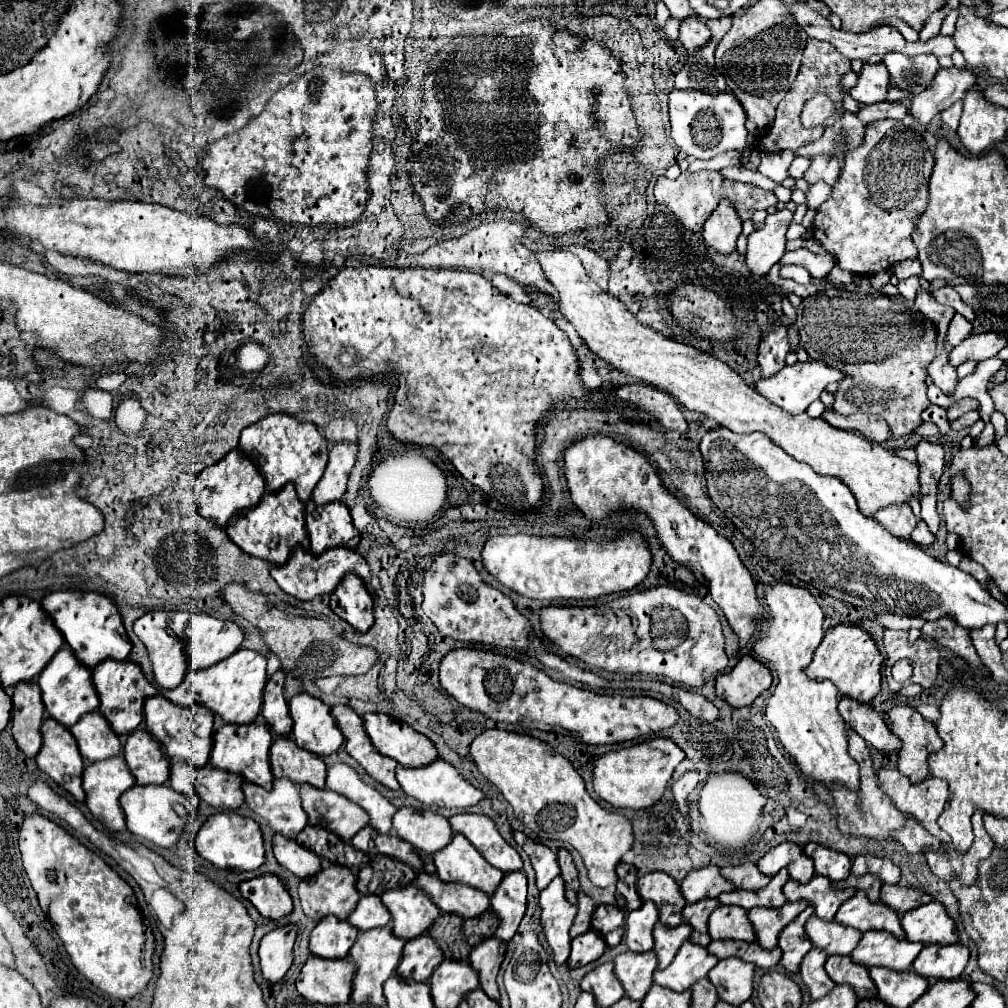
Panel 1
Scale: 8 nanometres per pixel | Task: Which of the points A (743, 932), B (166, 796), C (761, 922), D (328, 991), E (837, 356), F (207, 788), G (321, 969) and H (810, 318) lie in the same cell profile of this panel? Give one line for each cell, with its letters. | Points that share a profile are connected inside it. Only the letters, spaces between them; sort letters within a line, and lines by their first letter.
A
B
C
D G
E H
F

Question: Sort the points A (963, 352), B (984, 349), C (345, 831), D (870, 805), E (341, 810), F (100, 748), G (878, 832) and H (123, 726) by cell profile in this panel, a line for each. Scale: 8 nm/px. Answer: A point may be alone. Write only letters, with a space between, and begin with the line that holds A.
A B
C E
D G
F
H

